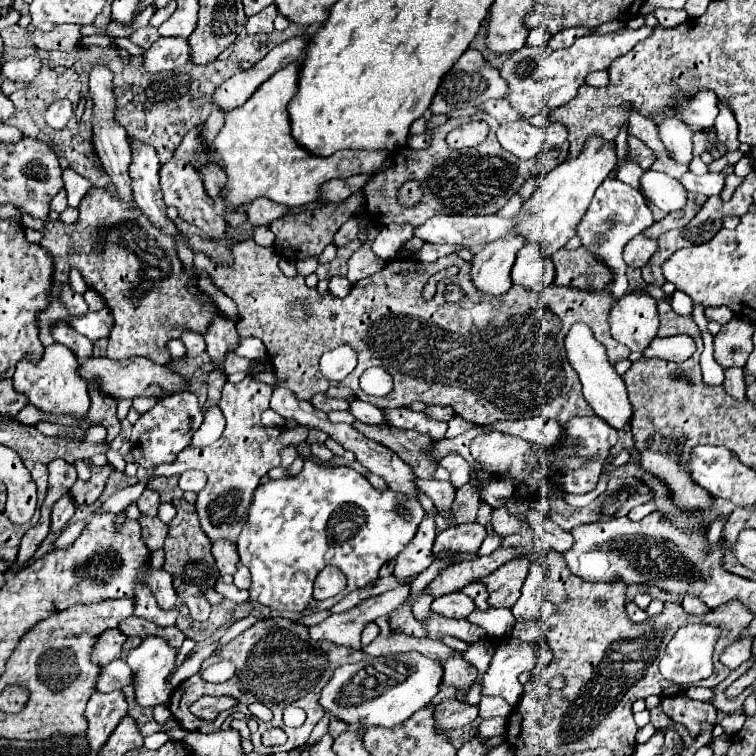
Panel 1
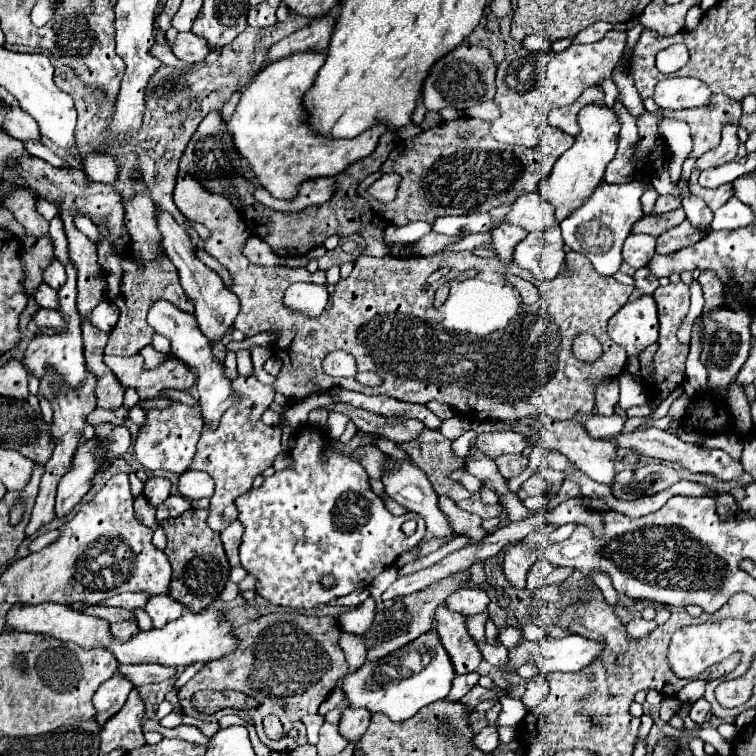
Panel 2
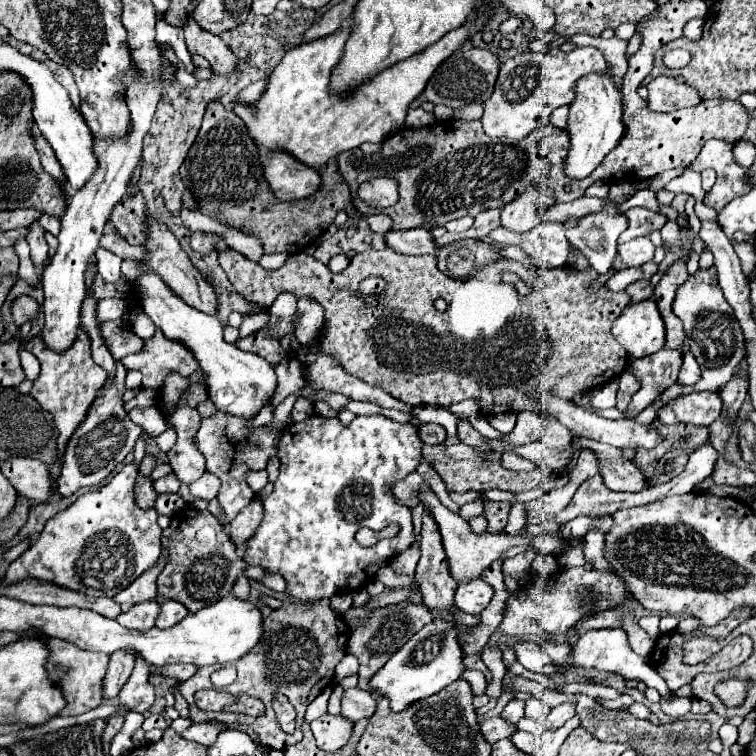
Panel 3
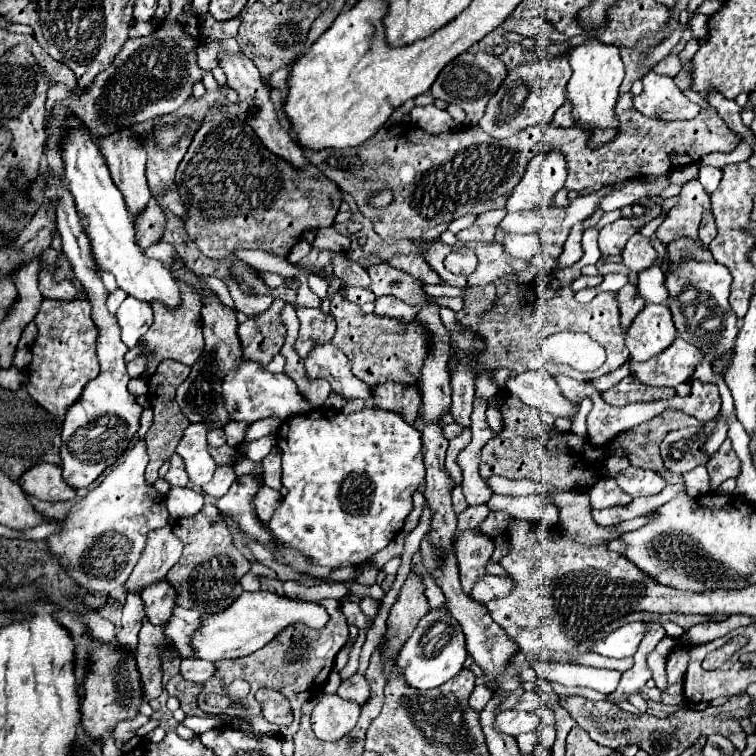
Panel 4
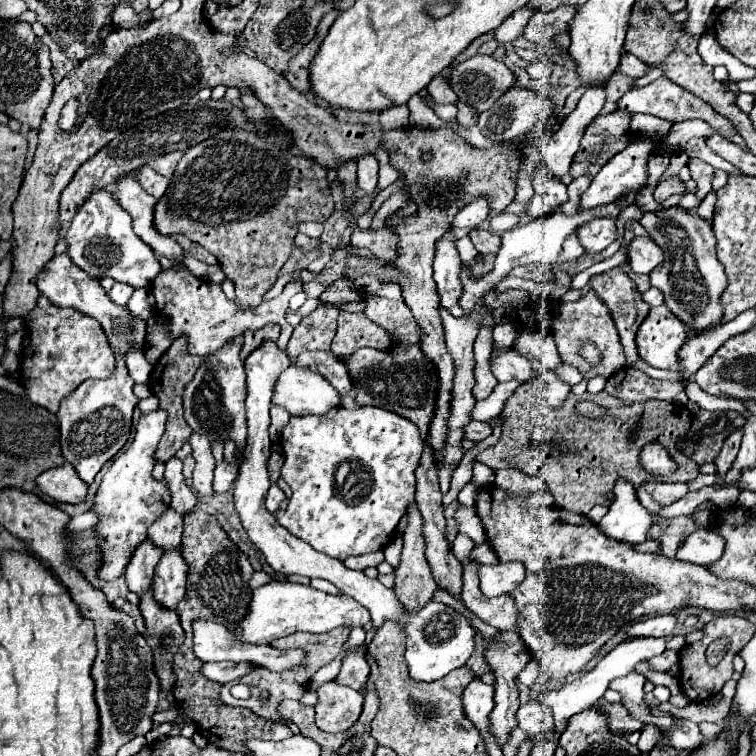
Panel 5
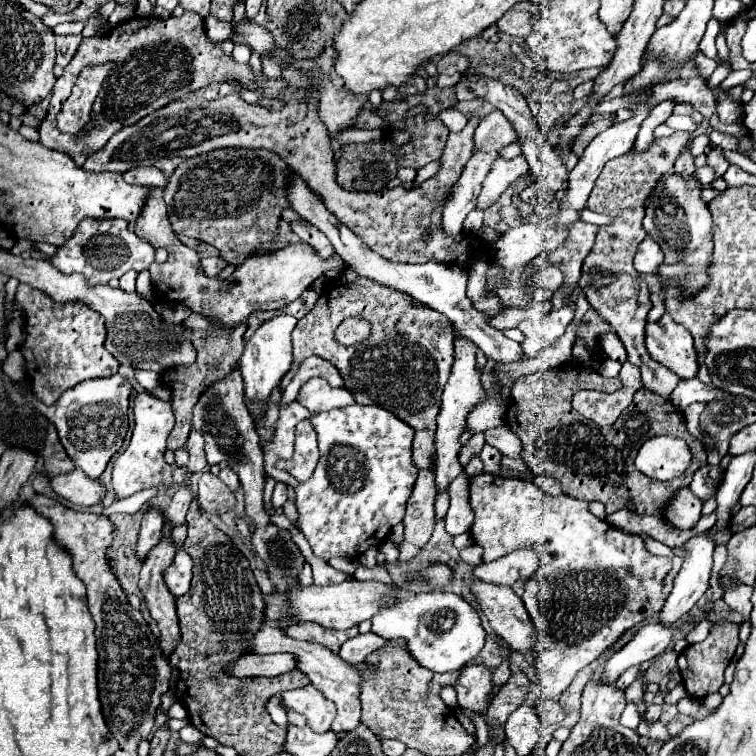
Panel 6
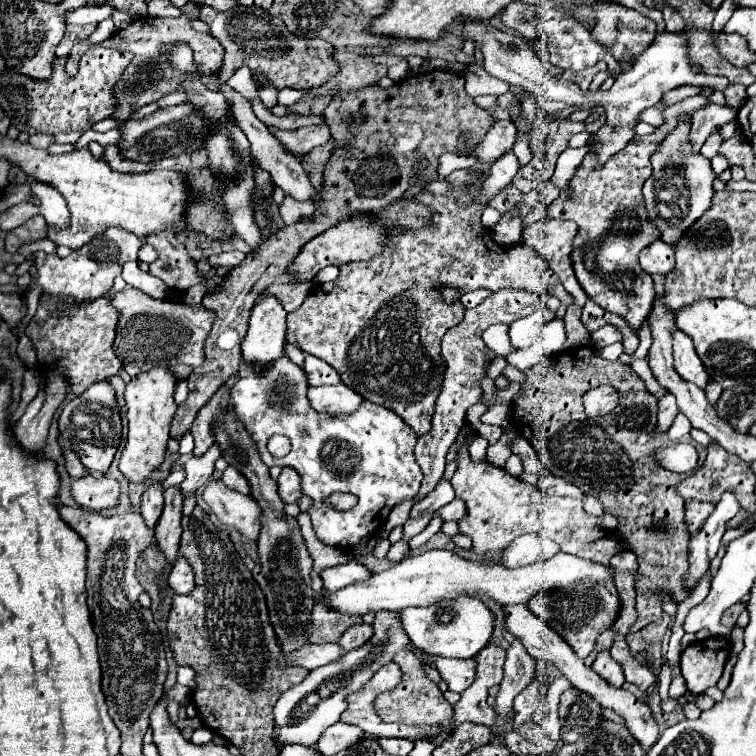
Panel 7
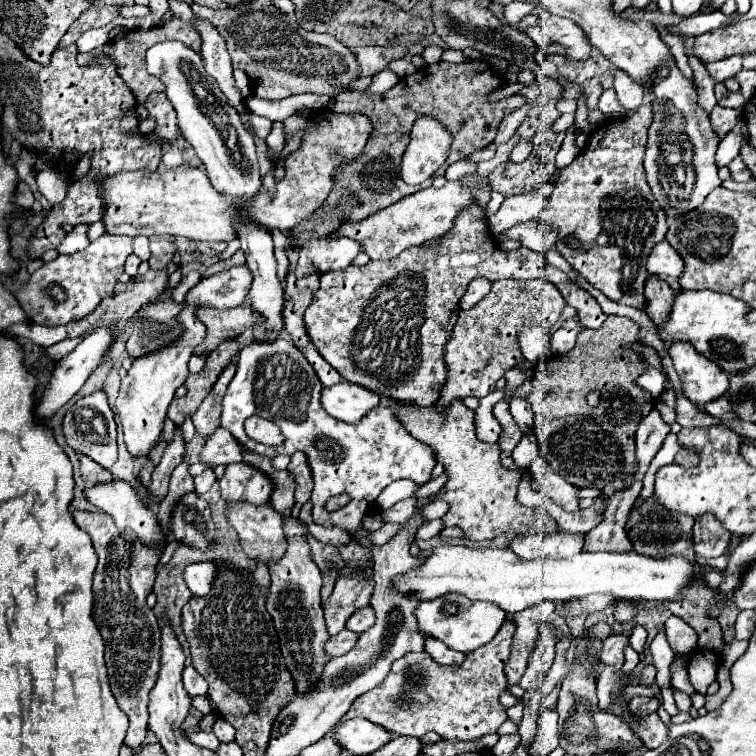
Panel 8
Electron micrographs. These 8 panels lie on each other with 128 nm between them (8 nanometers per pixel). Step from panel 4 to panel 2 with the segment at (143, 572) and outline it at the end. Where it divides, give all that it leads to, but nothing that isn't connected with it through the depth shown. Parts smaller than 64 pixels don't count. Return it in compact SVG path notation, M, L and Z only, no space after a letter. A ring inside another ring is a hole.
M122 594L122 596L108 598L104 604L106 606L120 606L126 610L136 610L136 608L144 608L146 602L148 602L148 594Z

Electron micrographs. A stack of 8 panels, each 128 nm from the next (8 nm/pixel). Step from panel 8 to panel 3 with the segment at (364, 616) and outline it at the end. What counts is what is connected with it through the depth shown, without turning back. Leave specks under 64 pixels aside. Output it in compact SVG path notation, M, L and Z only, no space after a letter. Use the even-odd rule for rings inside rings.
M352 688L352 690L344 692L344 696L342 696L342 714L350 722L370 718L374 714L374 710L376 710L376 700L370 692L360 690L360 688Z

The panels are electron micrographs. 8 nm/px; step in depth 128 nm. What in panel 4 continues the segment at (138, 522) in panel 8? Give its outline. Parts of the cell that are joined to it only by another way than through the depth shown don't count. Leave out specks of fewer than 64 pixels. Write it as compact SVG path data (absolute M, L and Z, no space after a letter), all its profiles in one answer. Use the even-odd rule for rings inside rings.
M36 464L24 472L24 476L18 480L22 490L28 496L40 498L40 500L72 500L76 490L72 490L60 472L60 466L56 464Z

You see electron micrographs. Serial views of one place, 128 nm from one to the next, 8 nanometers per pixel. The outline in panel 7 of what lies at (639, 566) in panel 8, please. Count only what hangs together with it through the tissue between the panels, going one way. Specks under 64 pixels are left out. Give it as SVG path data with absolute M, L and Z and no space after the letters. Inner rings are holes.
M428 550L416 558L404 558L400 564L392 566L386 572L372 574L366 582L350 584L342 590L330 592L322 590L316 594L316 600L322 600L326 608L332 608L340 614L358 614L364 616L366 612L380 612L380 610L402 610L408 606L430 606L440 600L452 600L456 596L490 596L498 604L526 604L532 596L540 590L554 590L558 586L572 586L578 580L592 580L602 582L614 576L614 570L602 564L594 564L590 560L570 556L558 552L550 560L522 566L522 568L504 568L500 562L484 564L484 562L470 562L462 560L458 554L448 550Z

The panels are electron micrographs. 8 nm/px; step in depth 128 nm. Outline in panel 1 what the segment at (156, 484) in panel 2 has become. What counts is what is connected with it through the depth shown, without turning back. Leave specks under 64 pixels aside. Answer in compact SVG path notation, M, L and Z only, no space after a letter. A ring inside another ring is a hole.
M146 488L142 492L142 496L136 500L136 506L142 514L148 514L148 516L156 516L156 510L158 510L158 504L160 504L160 496L158 492Z

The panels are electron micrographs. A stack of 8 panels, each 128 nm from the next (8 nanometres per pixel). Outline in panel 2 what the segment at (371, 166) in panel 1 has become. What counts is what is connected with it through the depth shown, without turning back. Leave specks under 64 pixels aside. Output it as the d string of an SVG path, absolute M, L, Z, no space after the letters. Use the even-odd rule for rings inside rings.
M322 52L292 54L266 66L252 82L242 90L238 108L228 122L228 132L236 150L248 160L254 180L266 188L274 198L292 200L298 196L298 188L304 180L320 176L336 176L358 160L370 156L378 144L378 138L388 130L374 126L372 130L352 140L328 140L314 136L308 128L308 114L302 108L302 96L310 90L320 66L324 64Z

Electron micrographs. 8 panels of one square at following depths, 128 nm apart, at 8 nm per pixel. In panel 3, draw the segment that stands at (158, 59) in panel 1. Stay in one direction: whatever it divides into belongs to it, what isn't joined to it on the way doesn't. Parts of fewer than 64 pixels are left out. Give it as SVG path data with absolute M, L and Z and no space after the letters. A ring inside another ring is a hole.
M192 18L184 26L184 40L188 52L204 56L212 64L216 74L230 74L234 70L236 56L224 44L224 40L220 36L200 30L200 26Z

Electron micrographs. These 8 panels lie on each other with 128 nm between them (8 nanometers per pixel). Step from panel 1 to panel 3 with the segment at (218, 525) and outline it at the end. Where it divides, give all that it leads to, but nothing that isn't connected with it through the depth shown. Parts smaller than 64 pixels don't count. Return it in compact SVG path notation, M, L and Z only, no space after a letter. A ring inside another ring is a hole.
M216 412L212 418L202 418L200 430L196 434L198 450L206 458L206 470L216 474L222 482L216 500L222 508L220 524L230 524L236 514L256 496L254 490L246 482L246 474L252 470L264 470L268 460L276 456L280 430L274 428L252 428L248 430L250 420L240 420L236 416L228 416L226 412Z

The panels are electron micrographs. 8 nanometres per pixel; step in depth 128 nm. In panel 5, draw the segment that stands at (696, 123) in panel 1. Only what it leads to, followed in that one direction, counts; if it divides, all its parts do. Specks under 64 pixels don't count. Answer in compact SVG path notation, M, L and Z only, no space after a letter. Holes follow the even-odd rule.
M622 54L622 60L620 60L620 66L618 66L620 72L628 74L630 78L640 78L646 74L648 66L644 62L640 62L638 58L634 58L632 54ZM660 76L656 78L654 82L650 82L648 86L644 88L632 88L628 94L624 94L620 100L618 100L618 110L646 110L648 114L652 116L658 116L662 120L668 120L668 122L684 122L684 120L692 120L692 118L700 118L700 120L706 120L712 128L718 130L718 134L722 136L732 136L736 134L736 128L730 124L730 120L726 120L724 116L716 114L712 110L712 106L708 106L708 102L696 98L694 94L690 94L688 90L684 90L682 86L674 84L672 80L668 80L666 76Z

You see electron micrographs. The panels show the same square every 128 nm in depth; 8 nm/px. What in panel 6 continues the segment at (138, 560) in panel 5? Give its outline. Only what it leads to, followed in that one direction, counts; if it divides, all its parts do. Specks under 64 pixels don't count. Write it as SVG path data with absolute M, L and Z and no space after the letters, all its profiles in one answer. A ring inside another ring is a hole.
M150 508L148 512L144 512L142 518L142 526L138 532L138 544L136 544L136 558L144 560L148 556L148 552L158 544L158 540L162 538L162 516L158 508Z

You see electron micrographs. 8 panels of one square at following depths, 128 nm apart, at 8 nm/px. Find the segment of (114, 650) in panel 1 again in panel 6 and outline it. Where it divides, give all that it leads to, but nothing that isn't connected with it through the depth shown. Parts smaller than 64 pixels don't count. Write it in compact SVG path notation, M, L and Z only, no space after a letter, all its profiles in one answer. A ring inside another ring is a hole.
M184 548L176 550L172 564L164 570L164 584L172 592L172 596L182 596L190 590L192 580L192 558L184 552Z

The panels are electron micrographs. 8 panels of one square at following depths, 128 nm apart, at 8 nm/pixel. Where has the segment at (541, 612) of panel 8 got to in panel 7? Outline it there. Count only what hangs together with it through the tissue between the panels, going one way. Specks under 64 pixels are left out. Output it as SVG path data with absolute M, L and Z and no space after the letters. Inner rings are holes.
M514 642L506 652L504 678L500 682L500 690L494 702L496 724L492 726L492 734L496 738L506 732L504 724L508 716L514 712L514 698L530 684L532 678L534 678L534 658L528 656L528 652L520 642Z

